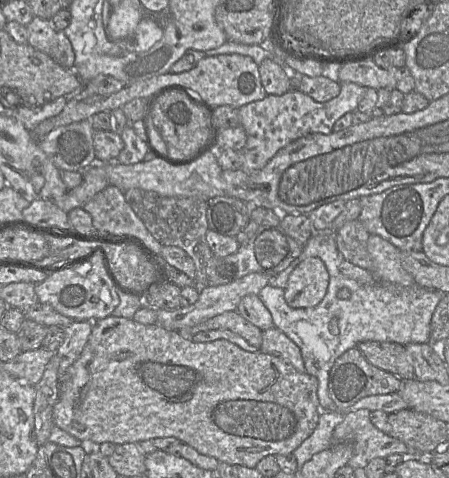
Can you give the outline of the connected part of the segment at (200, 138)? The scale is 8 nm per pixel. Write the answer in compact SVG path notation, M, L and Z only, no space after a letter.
M168 91L160 96L150 107L149 121L151 119L162 136L160 141L164 145L165 155L174 161L180 161L191 156L206 142L209 136L206 110L195 105L184 93L179 91Z

